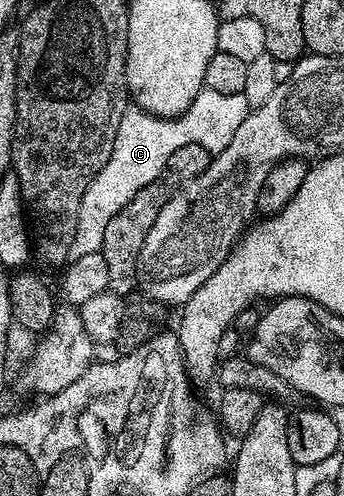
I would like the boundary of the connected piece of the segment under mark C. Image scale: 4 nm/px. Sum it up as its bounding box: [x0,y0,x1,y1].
[69,87,251,262]

